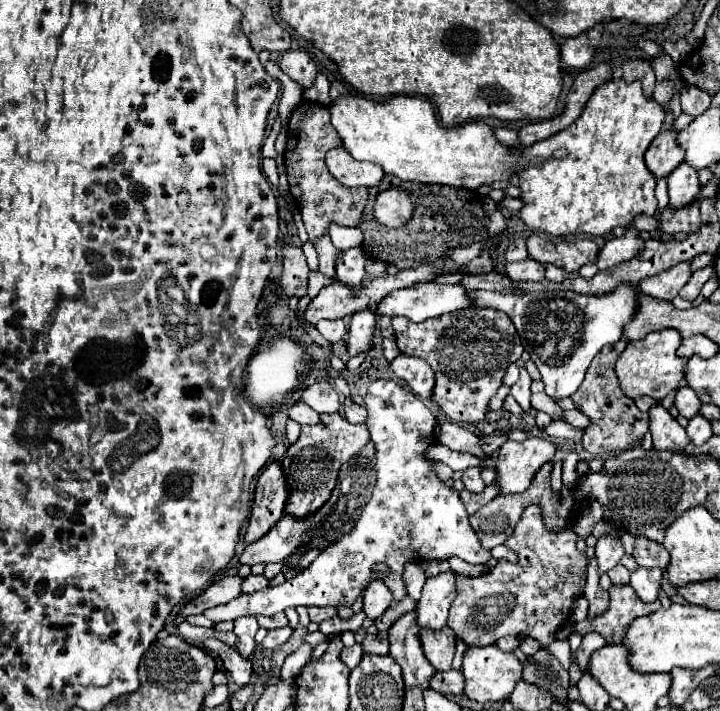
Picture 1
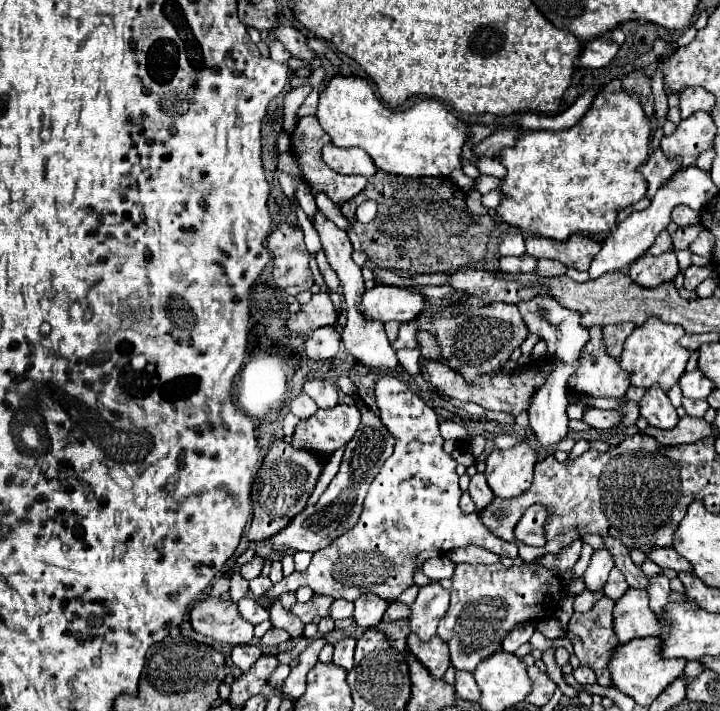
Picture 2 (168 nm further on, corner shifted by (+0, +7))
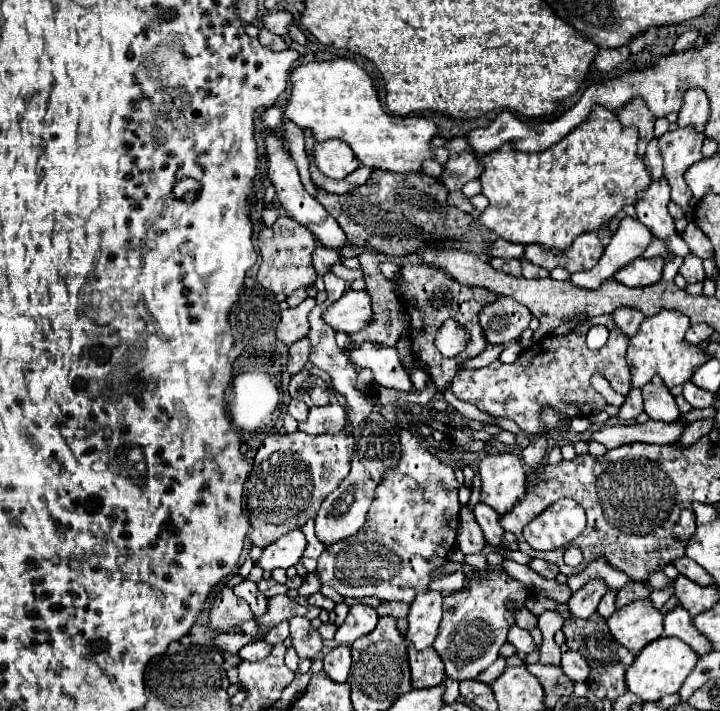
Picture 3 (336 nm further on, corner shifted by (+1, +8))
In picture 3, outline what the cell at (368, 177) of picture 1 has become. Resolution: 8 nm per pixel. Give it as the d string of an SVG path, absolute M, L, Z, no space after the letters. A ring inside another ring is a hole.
M342 141L318 143L314 159L318 169L330 179L344 179L362 165L352 153L352 149L348 149L348 145L344 145Z

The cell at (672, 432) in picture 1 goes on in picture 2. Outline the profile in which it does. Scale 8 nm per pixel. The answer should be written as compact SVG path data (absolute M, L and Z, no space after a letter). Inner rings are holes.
M651 386L641 398L639 406L641 406L641 416L645 416L647 422L655 428L669 430L679 422L677 410L673 408L671 400L659 386Z

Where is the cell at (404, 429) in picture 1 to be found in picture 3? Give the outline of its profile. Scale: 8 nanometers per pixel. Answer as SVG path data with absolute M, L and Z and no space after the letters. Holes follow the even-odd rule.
M396 407L394 413L400 427L400 447L402 447L398 465L384 471L382 481L376 487L376 497L372 501L372 507L366 515L364 527L356 535L326 547L318 559L316 571L320 573L322 585L334 587L336 593L340 593L344 599L362 599L372 595L384 601L396 599L412 603L418 593L426 591L428 583L432 581L432 571L444 565L448 551L452 551L456 543L460 501L458 501L458 481L454 469L436 455L432 455L428 449L424 449L422 437L414 433L416 423L412 411Z

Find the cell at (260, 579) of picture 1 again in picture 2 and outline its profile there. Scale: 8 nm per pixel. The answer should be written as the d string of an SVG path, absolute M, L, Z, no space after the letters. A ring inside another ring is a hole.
M259 576L259 578L255 578L255 580L251 580L249 582L249 588L251 588L251 592L259 598L261 594L265 594L265 590L269 590L269 586L273 586L271 584L271 580L267 578L267 576Z

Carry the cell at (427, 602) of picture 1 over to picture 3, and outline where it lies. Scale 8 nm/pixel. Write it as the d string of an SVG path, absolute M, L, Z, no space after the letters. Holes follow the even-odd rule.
M438 591L420 593L412 601L410 613L408 613L406 637L414 643L418 651L434 643L440 619L442 619L442 595Z

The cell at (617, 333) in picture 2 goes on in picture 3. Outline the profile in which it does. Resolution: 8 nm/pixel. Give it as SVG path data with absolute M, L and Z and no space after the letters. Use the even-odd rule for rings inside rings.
M618 309L612 317L614 317L616 327L618 327L626 337L636 335L640 323L644 321L644 315L642 315L640 311L636 311L636 309Z

